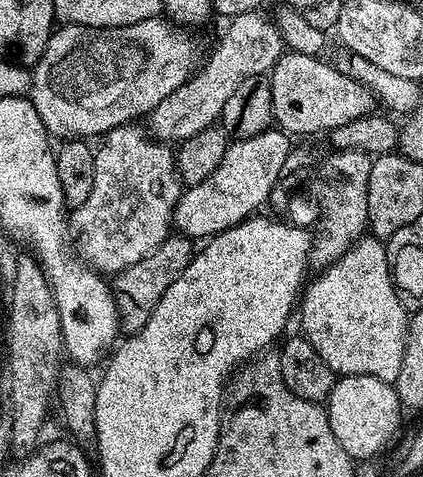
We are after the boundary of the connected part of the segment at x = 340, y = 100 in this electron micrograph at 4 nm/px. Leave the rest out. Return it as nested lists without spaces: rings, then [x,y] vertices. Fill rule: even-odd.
[[[285,52],[274,64],[271,73],[268,75],[271,84],[271,104],[273,105],[273,121],[280,129],[290,136],[296,134],[321,134],[351,124],[351,120],[359,120],[365,114],[372,114],[375,110],[375,99],[373,93],[363,84],[351,80],[336,65],[324,62],[324,57],[312,58],[306,54],[295,54]]]

